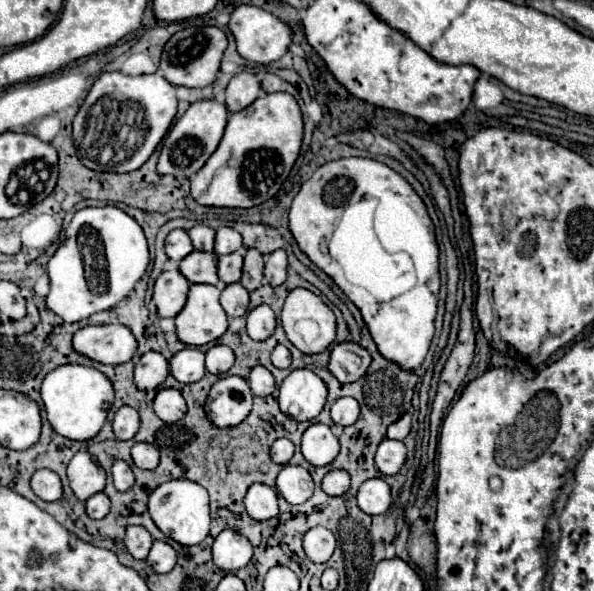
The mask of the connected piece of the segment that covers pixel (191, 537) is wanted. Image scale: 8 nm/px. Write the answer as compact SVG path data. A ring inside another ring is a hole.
M174 479L160 485L148 501L148 511L156 527L170 539L180 545L198 545L204 541L210 529L210 509L208 509L208 493L194 481Z

